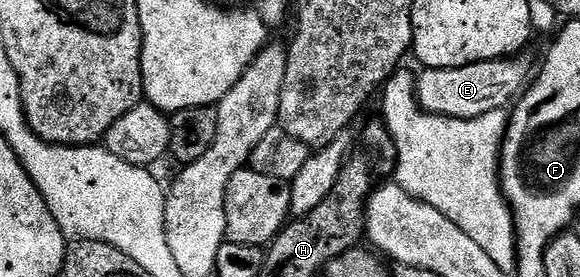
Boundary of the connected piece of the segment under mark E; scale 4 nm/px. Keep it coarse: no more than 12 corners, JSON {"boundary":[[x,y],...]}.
{"boundary":[[523,59],[423,69],[426,113],[473,119],[507,109],[529,81]]}

